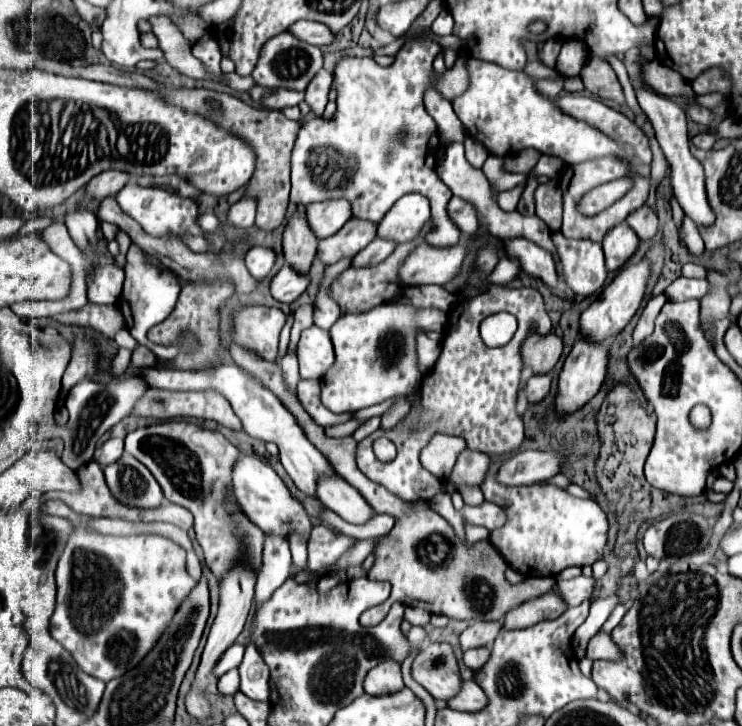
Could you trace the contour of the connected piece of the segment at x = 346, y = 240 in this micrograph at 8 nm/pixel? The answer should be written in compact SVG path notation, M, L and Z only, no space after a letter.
M349 219L349 223L341 227L341 231L319 241L317 257L325 265L333 265L337 263L337 259L345 259L345 257L353 259L357 251L361 251L371 239L375 239L377 235L375 231L377 231L375 223L361 221L361 219Z

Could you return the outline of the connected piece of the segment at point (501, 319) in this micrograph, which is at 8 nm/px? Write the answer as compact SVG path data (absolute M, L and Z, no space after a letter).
M497 313L481 323L481 337L489 347L501 347L511 341L517 331L517 319L509 313Z

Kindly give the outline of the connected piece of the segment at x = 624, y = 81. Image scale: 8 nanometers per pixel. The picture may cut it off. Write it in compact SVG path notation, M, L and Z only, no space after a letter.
M609 56L608 62L618 77L618 80L623 88L624 95L636 95L630 83L624 64L616 56Z

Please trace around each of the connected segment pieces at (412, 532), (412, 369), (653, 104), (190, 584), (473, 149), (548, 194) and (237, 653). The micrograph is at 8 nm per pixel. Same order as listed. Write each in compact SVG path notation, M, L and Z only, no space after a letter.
M233 345L229 351L231 351L233 361L241 369L249 371L255 379L261 379L261 383L265 383L265 387L269 387L269 391L273 391L281 399L281 403L295 415L297 423L305 429L305 435L309 437L309 441L329 459L329 463L337 471L337 475L343 477L347 483L351 483L355 489L359 489L359 493L367 499L367 503L377 513L387 513L387 515L393 515L397 519L397 523L389 531L389 535L381 537L375 543L375 551L373 551L375 565L367 573L369 579L389 581L393 587L391 597L385 603L367 609L361 615L363 625L381 623L385 619L391 603L395 603L395 601L399 601L403 605L419 605L419 607L429 609L431 613L447 615L451 619L499 621L509 609L519 607L521 603L525 603L533 597L541 597L555 587L555 581L551 577L529 577L529 579L525 579L525 583L511 585L505 579L507 563L501 557L501 553L495 547L491 547L489 539L477 541L473 545L461 543L461 539L457 539L457 533L453 531L453 527L449 527L449 523L439 513L435 513L429 507L415 507L411 501L403 501L401 497L393 495L391 491L387 491L379 483L369 481L359 471L359 467L355 463L357 441L353 437L341 437L341 439L327 437L323 427L319 427L305 413L305 409L297 401L297 397L289 395L289 391L285 389L279 365L261 359L257 353L247 351L243 347Z
M381 303L381 307L373 307L373 311L341 315L329 329L335 347L335 363L321 379L321 403L333 413L343 413L369 407L365 397L393 399L409 395L421 381L415 353L417 331L443 331L445 321L445 311L417 311L409 305L395 303Z
M641 87L637 91L637 101L641 105L641 109L645 111L645 115L649 117L653 129L655 129L655 137L671 165L671 187L673 193L677 197L677 201L681 203L685 215L689 215L699 227L701 225L711 225L715 221L715 215L707 203L707 195L705 195L705 175L703 175L703 167L701 163L691 155L689 151L689 135L687 135L687 117L683 113L683 109L679 105L675 105L673 101L669 101L663 95L653 93L647 87Z
M79 527L69 537L69 553L63 553L57 565L57 607L51 619L51 635L91 677L111 681L133 669L161 637L161 631L173 619L173 611L189 597L197 581L187 575L185 549L167 537L137 535L137 537L105 537Z
M467 137L467 139L465 139L465 159L467 159L473 167L481 169L481 167L483 167L483 161L485 161L487 157L489 157L489 153L487 153L487 149L485 149L483 143L477 143L473 137Z
M557 181L539 185L535 191L535 201L537 201L537 217L547 223L551 233L557 233L561 229L561 205L563 205Z
M233 643L233 645L225 651L225 655L221 655L221 659L219 659L217 667L213 669L213 675L215 675L215 677L221 677L221 675L223 675L223 673L227 673L229 669L239 667L239 663L241 663L241 659L243 659L243 651L245 651L245 647L243 647L243 645Z

